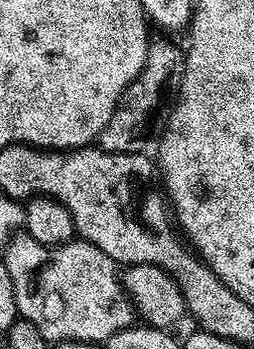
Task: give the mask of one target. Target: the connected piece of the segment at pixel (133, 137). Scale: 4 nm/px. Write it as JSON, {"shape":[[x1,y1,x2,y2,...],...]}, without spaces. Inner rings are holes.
{"shape":[[161,36,156,40,148,41,145,66,125,88,119,97,117,108,99,133,97,145,101,150,121,152,122,154,142,154,147,146,156,141,165,129,164,118,169,110,173,92,178,91,179,82,185,72,185,50,182,45,174,46,170,37],[168,101,168,102,167,102]]}

